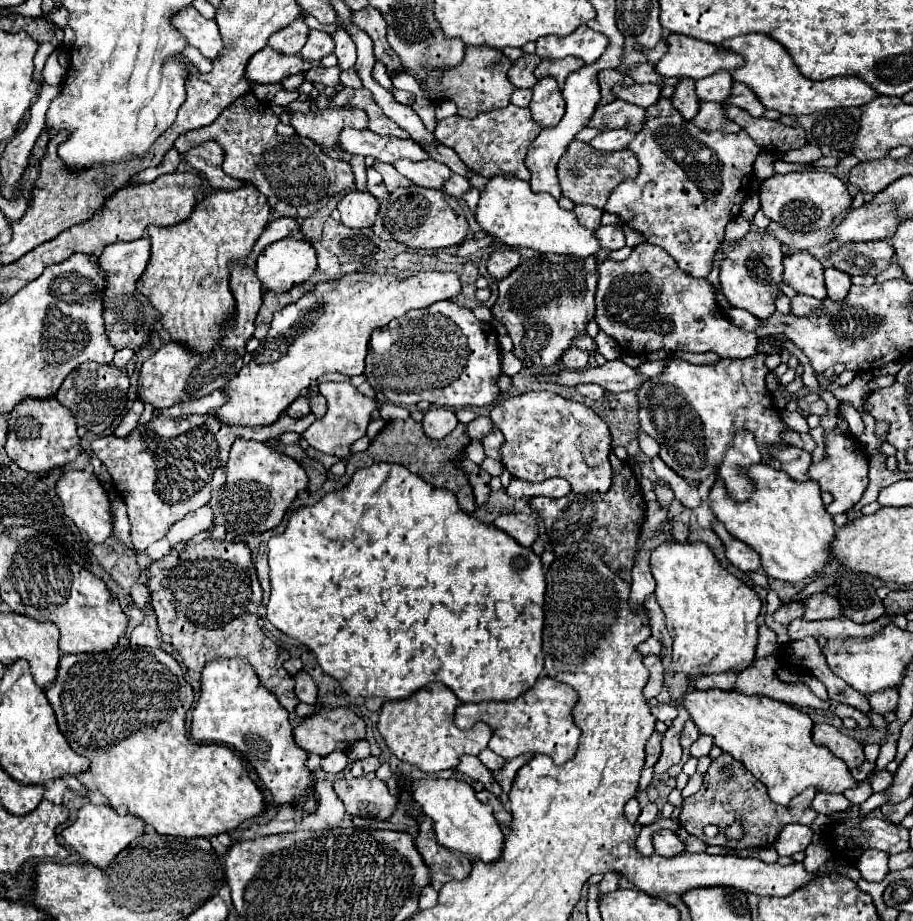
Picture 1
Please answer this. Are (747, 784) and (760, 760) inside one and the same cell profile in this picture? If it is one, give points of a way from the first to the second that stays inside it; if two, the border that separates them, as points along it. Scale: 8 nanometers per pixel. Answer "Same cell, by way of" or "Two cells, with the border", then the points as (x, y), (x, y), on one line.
Two cells, with the border (723, 751), (742, 762), (746, 770), (749, 770), (762, 784), (765, 784), (768, 796), (776, 804), (788, 805), (792, 798), (795, 798), (808, 788)

